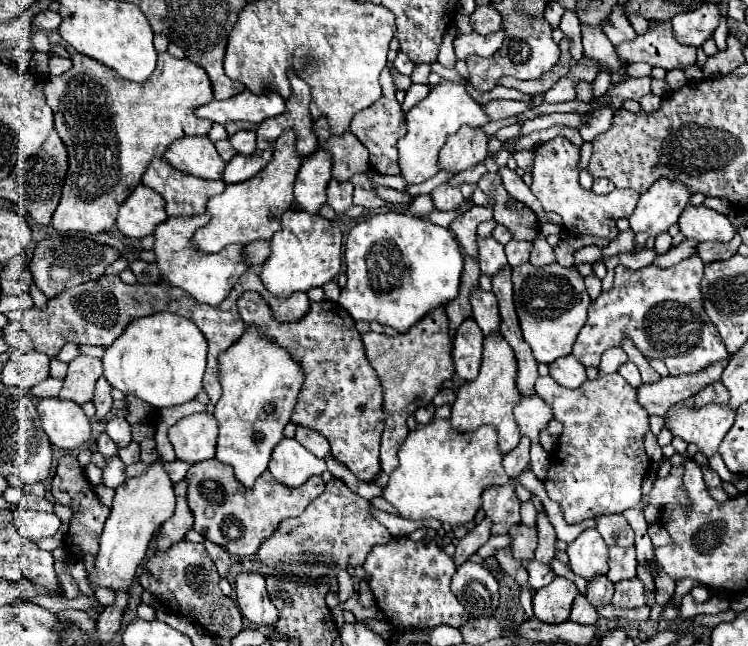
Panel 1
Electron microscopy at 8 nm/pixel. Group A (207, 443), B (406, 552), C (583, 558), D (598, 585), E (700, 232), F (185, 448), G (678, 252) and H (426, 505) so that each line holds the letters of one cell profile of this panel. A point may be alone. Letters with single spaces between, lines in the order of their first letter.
A F
B
C
D
E
G
H

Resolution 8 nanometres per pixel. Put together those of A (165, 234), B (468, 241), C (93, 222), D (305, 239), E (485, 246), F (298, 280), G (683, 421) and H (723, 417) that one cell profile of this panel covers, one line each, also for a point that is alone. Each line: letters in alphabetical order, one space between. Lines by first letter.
A
B
C
D F
E
G H

